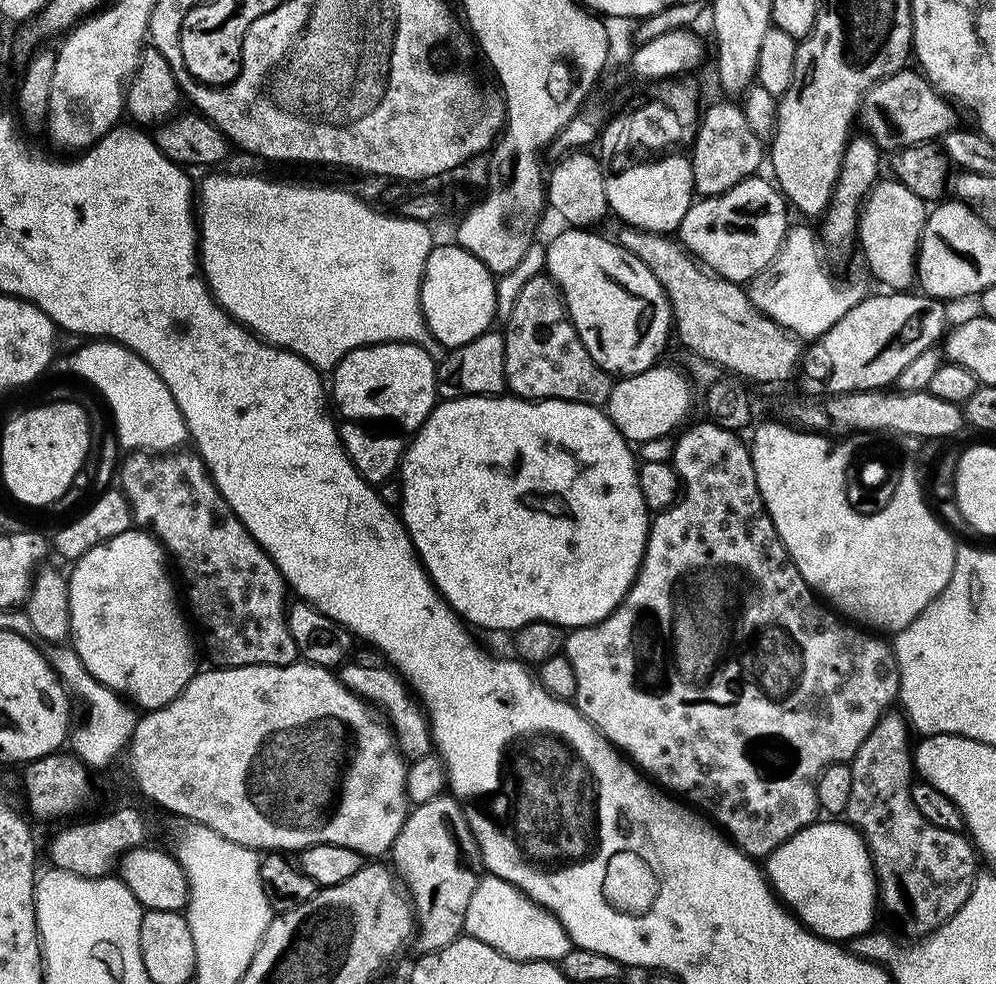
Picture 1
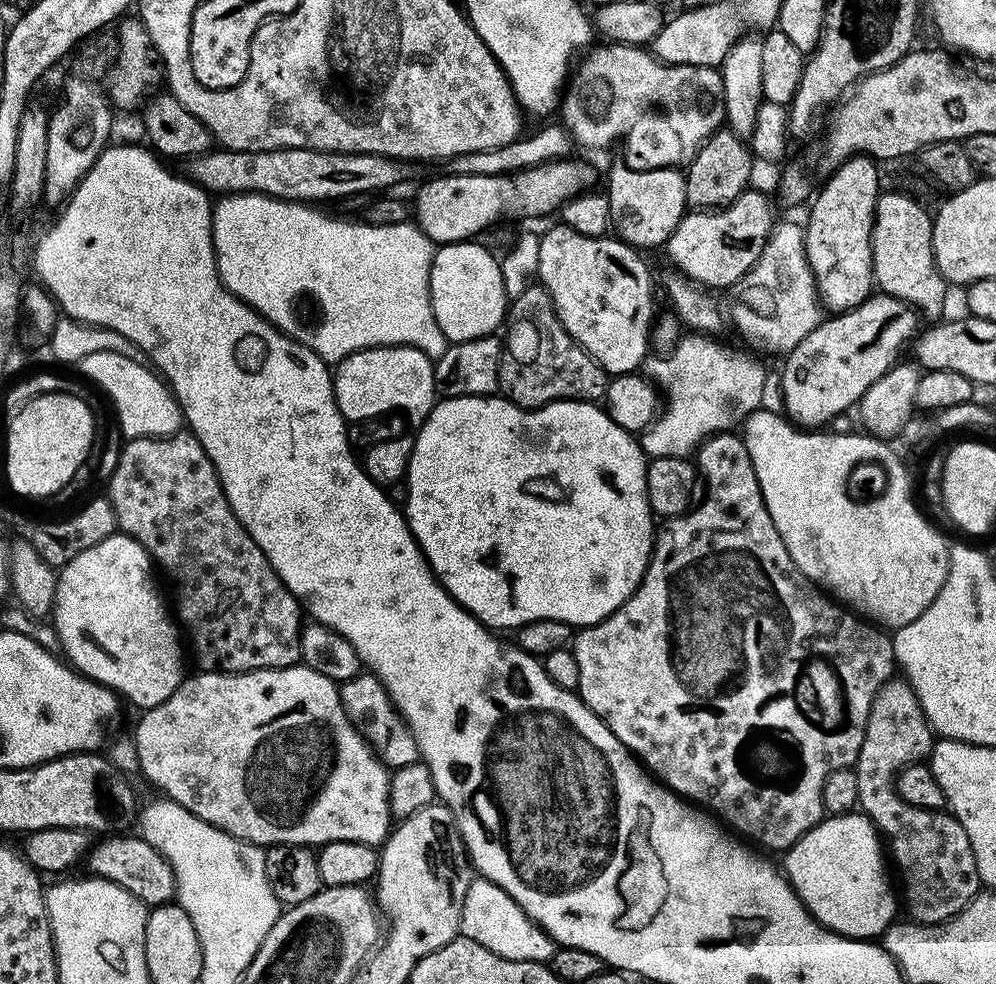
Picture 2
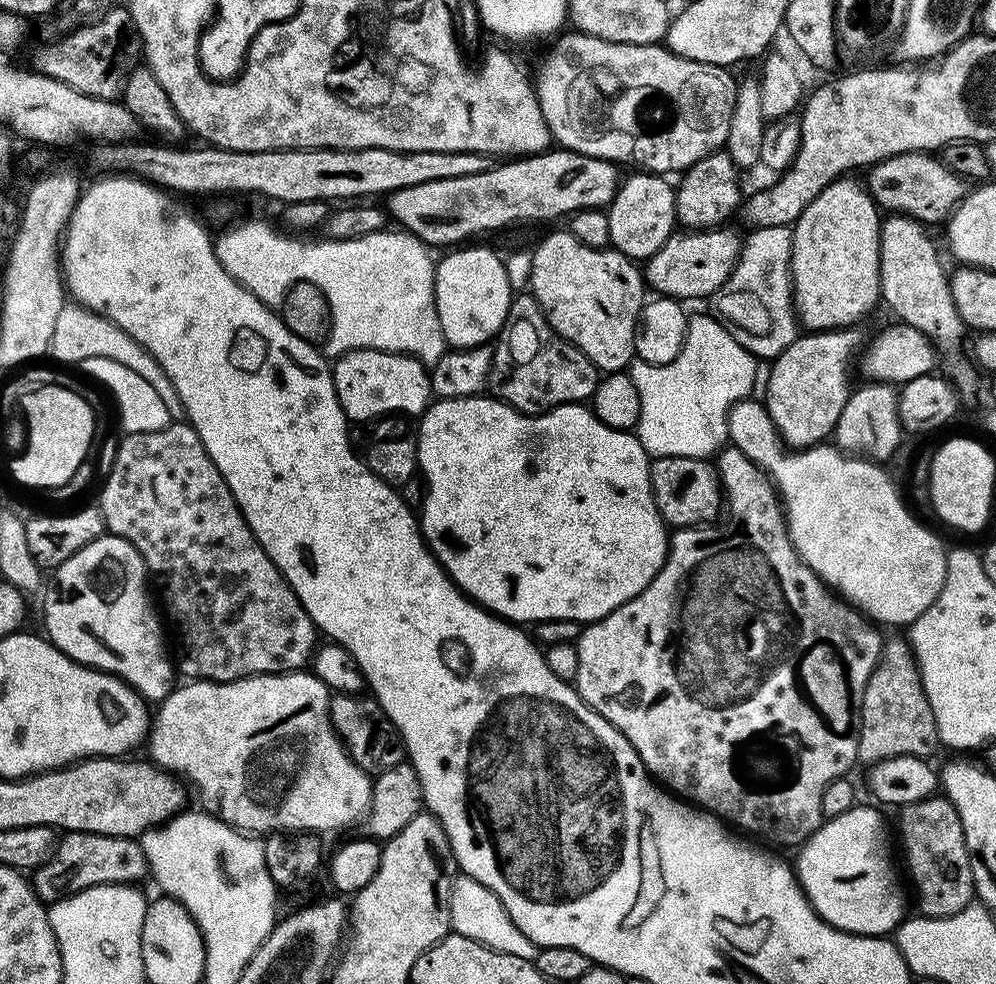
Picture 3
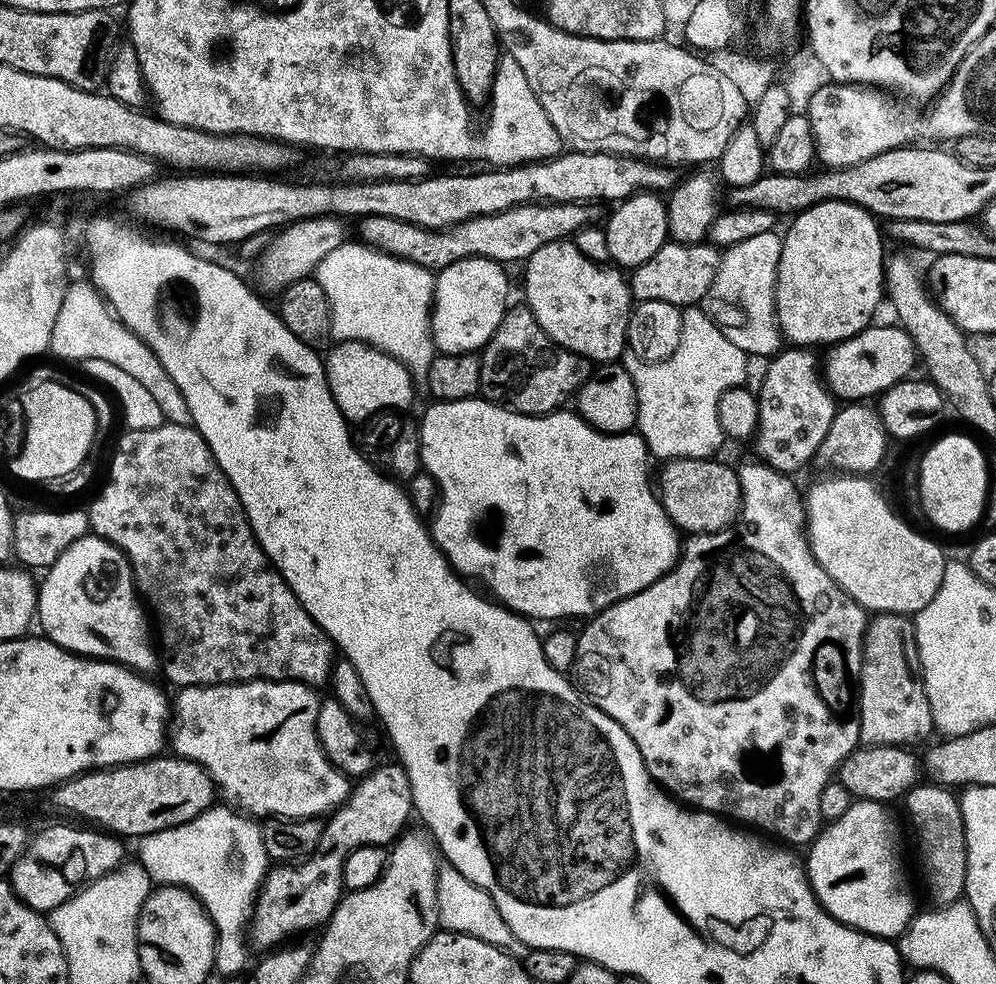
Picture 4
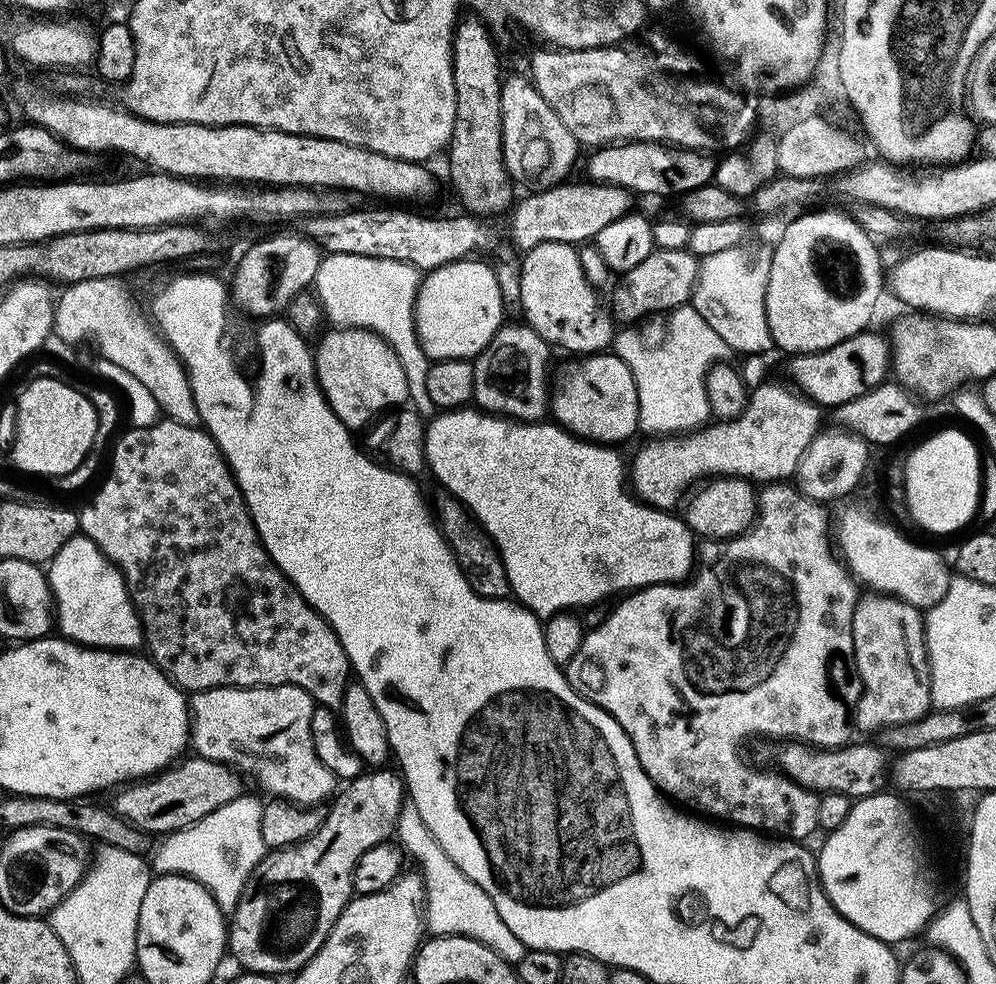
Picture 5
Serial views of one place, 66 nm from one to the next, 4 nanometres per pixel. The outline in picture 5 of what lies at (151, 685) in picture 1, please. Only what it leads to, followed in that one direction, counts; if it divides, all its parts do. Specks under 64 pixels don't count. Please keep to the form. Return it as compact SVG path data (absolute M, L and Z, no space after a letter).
M71 536L60 547L58 554L54 554L54 558L48 561L46 575L54 601L54 624L63 639L86 648L107 648L114 652L131 652L144 644L144 631L119 566L106 558L106 554L102 554L100 547L89 536Z

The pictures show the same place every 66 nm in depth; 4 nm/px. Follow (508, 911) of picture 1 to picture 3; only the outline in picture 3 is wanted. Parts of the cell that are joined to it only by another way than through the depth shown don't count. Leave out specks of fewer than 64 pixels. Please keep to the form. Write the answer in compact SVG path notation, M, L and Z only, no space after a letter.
M460 874L457 877L452 884L452 897L449 895L446 900L451 931L457 936L465 936L474 942L485 944L495 952L514 954L518 958L535 961L538 946L533 940L528 940L526 934L518 930L518 926L514 926L500 899L471 876Z

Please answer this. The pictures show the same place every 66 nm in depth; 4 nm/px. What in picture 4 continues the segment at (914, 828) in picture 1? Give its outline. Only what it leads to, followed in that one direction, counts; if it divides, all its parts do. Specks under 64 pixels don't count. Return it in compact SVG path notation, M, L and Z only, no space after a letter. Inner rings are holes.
M882 612L873 615L864 631L864 661L858 685L858 711L860 713L860 744L894 744L916 746L919 740L933 735L934 725L930 702L926 698L920 655L916 645L916 625L907 615L899 612ZM917 786L903 797L902 804L908 807L908 816L916 827L916 848L920 851L920 868L924 871L924 884L932 895L932 904L943 906L955 904L964 896L968 855L964 815L955 791L944 786L923 788Z

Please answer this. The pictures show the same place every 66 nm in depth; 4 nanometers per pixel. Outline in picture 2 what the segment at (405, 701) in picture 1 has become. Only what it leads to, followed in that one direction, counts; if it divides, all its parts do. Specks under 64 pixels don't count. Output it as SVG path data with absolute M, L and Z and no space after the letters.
M361 670L356 676L343 681L339 685L339 690L344 712L350 718L352 725L363 734L364 741L379 756L385 768L395 770L420 760L418 742L414 734L408 729L408 724L392 703L388 691L384 689L384 683L374 673Z

